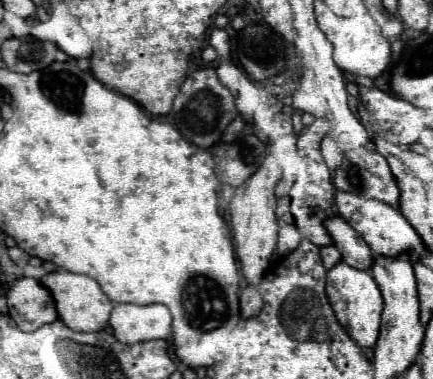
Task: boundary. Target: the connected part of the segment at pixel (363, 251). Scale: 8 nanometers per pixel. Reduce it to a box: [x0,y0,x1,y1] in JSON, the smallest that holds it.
[323,216,373,270]

